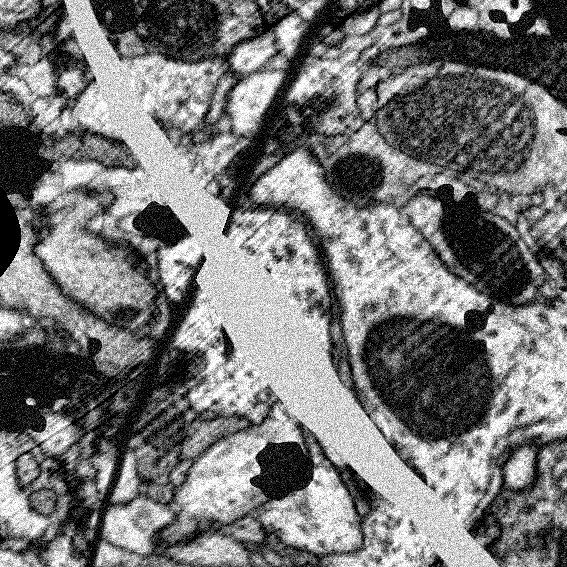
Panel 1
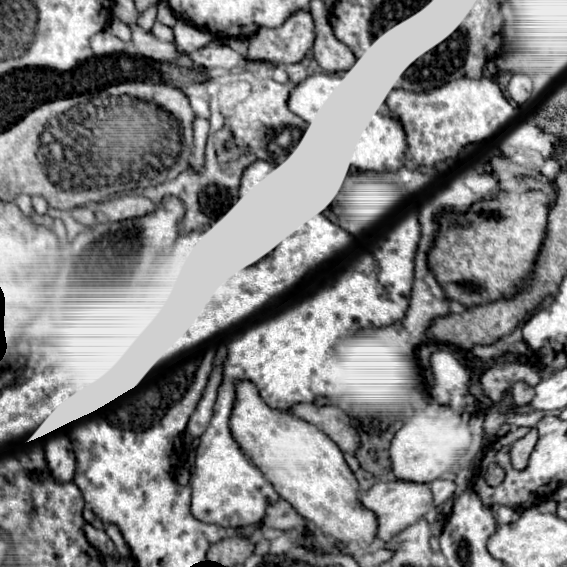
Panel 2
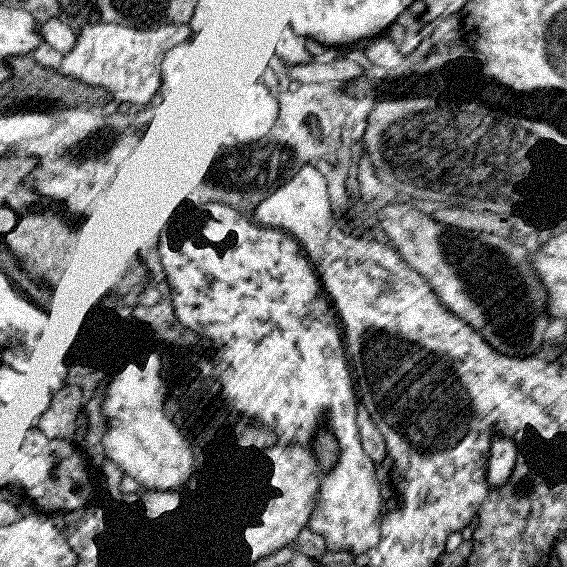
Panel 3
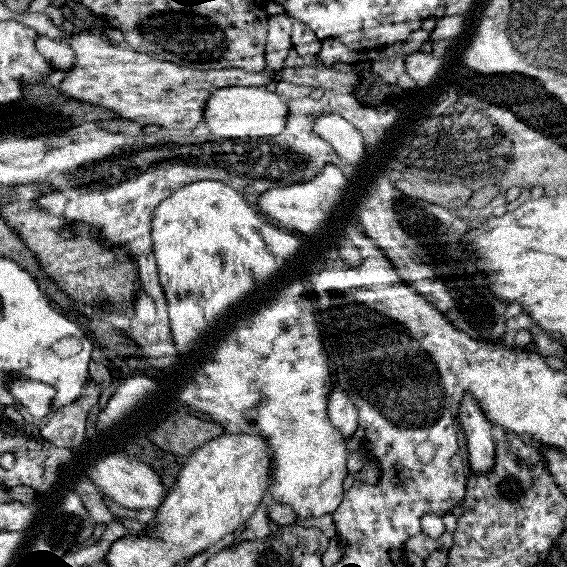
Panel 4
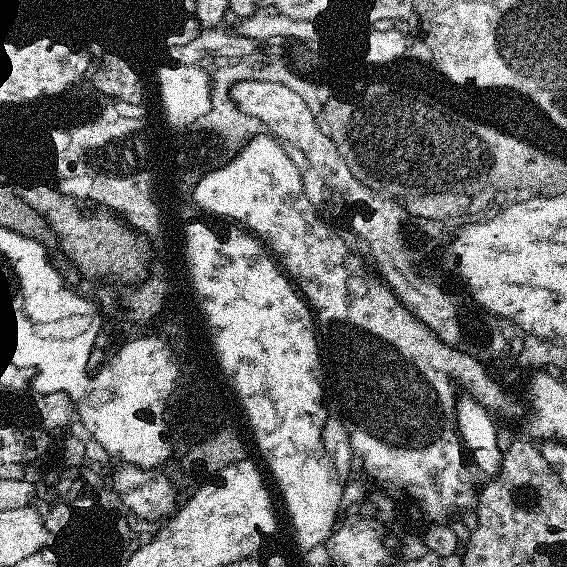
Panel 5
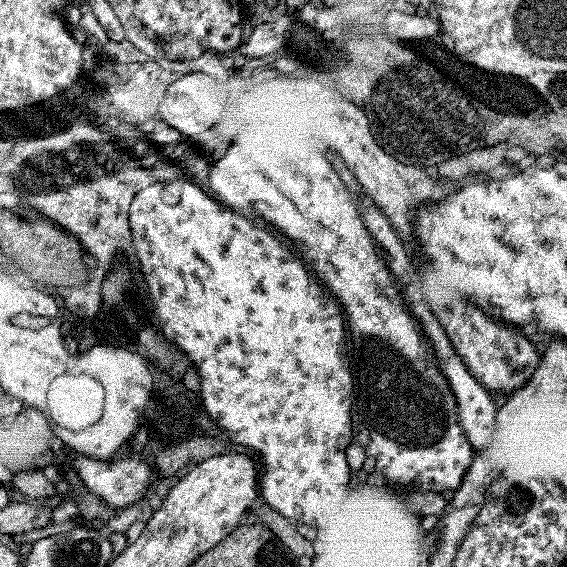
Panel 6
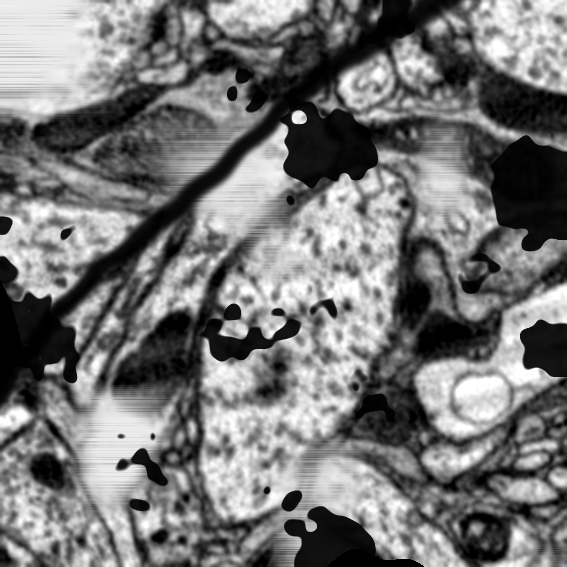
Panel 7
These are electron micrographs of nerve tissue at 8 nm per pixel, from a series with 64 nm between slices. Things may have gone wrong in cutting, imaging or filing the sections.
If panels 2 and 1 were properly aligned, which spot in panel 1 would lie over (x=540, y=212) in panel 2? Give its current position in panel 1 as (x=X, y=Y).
(x=30, y=245)

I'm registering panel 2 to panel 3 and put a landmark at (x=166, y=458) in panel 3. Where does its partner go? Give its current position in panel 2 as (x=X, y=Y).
(x=419, y=447)

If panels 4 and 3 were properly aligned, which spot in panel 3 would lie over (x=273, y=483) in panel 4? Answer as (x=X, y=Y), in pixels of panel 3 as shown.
(x=313, y=513)

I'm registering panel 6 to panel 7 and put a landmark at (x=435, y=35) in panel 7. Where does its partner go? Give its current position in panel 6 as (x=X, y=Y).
(x=116, y=66)

